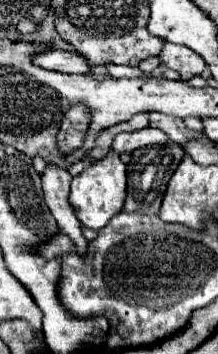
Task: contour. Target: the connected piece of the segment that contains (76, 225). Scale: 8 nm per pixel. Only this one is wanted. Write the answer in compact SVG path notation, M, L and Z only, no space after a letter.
M46 164L46 170L42 172L42 190L44 190L44 200L46 206L50 208L52 216L56 218L58 226L74 240L78 250L86 252L88 240L80 232L80 220L76 218L68 194L70 194L70 180L72 176L68 170L62 170L54 164Z

